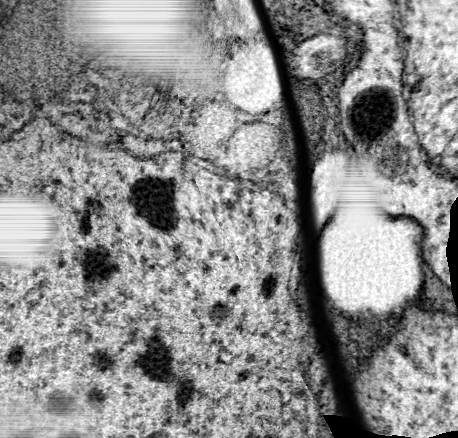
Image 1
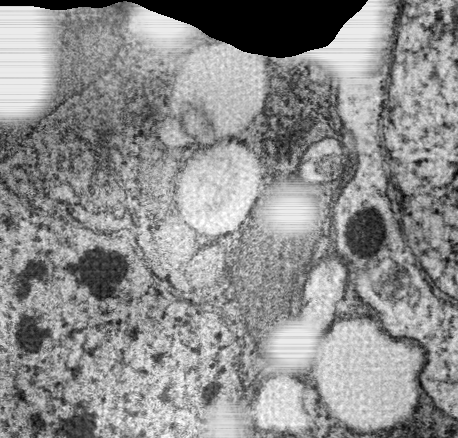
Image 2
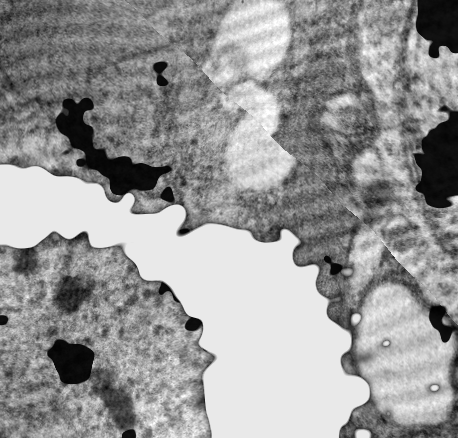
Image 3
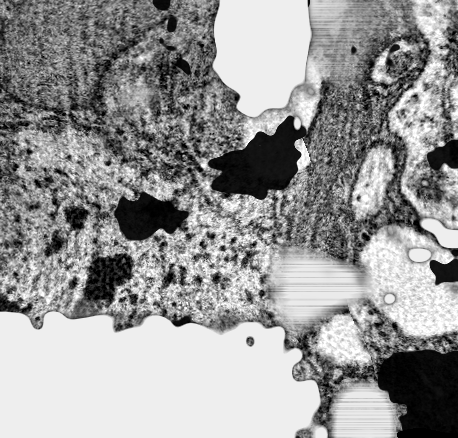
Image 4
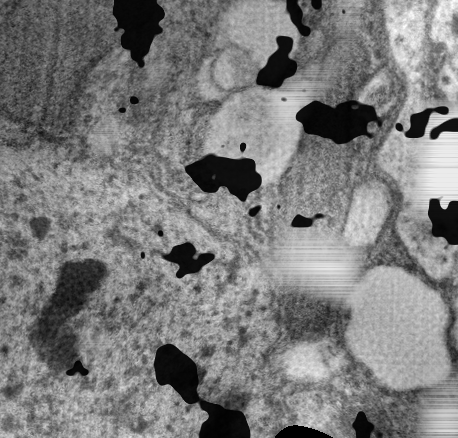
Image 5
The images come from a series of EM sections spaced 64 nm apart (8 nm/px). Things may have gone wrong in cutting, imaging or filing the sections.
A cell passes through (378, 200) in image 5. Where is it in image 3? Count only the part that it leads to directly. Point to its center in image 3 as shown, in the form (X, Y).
(367, 254)

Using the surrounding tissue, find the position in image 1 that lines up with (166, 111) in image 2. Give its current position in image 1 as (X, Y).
(212, 5)

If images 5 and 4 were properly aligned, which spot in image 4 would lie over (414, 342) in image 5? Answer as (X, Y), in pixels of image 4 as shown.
(435, 296)

